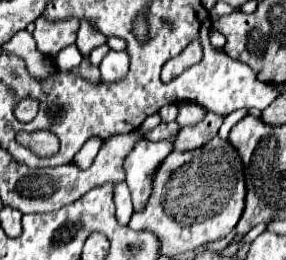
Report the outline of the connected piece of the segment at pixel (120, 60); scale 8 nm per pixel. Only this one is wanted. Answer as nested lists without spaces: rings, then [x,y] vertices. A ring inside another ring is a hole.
[[[110,51],[100,63],[102,83],[116,83],[128,75],[128,51]]]

